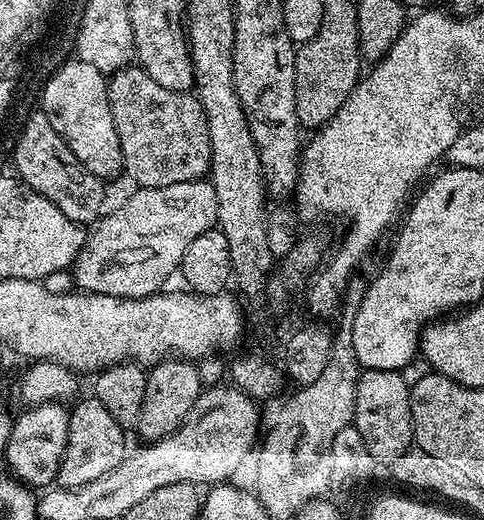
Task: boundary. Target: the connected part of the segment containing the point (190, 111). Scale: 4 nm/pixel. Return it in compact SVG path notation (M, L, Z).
M130 65L108 76L109 101L115 132L122 149L124 174L131 176L137 187L179 185L183 181L205 179L211 165L211 137L207 117L196 94L163 89L139 65Z

